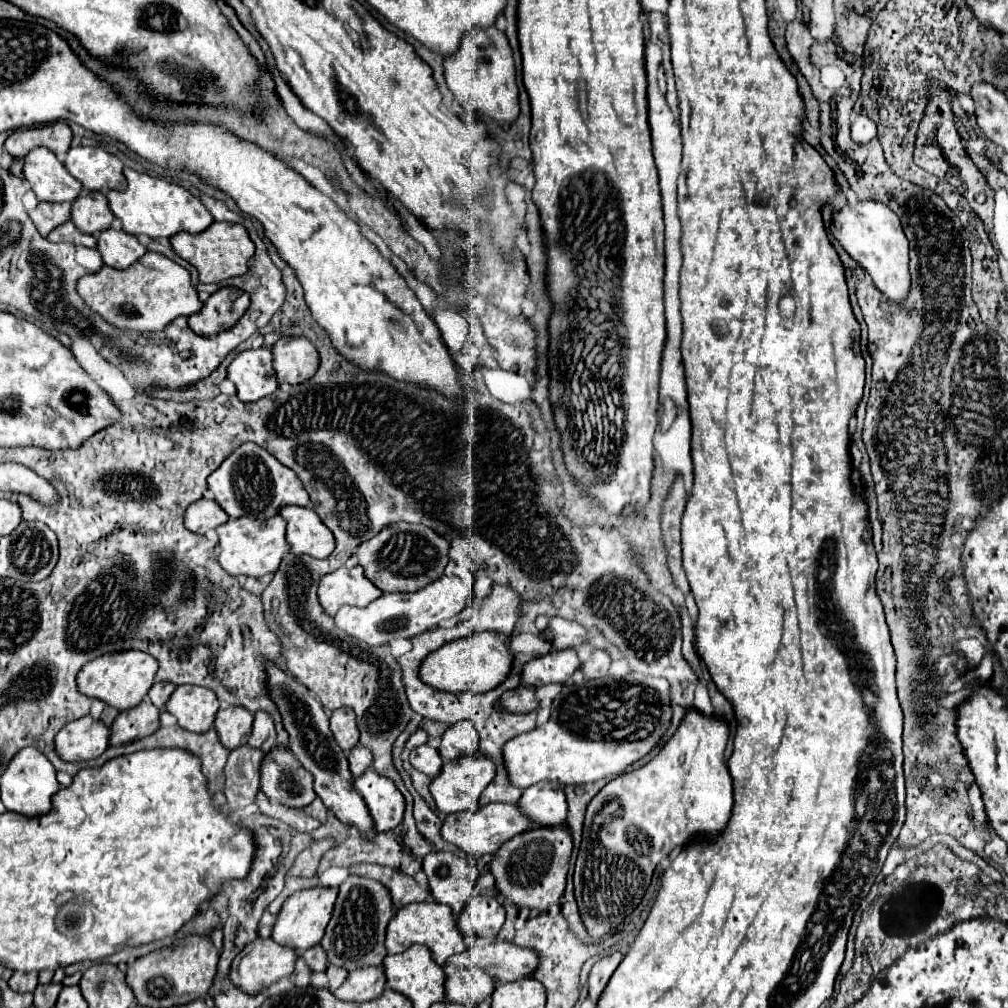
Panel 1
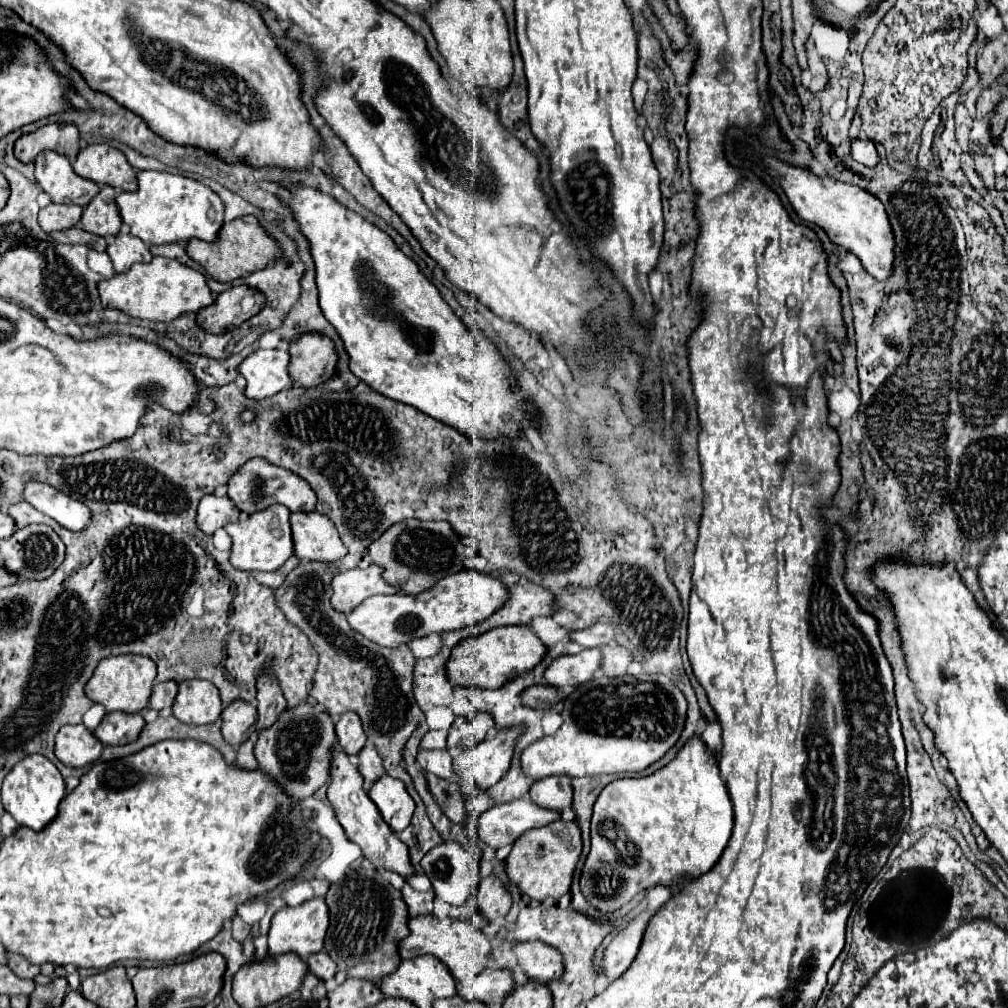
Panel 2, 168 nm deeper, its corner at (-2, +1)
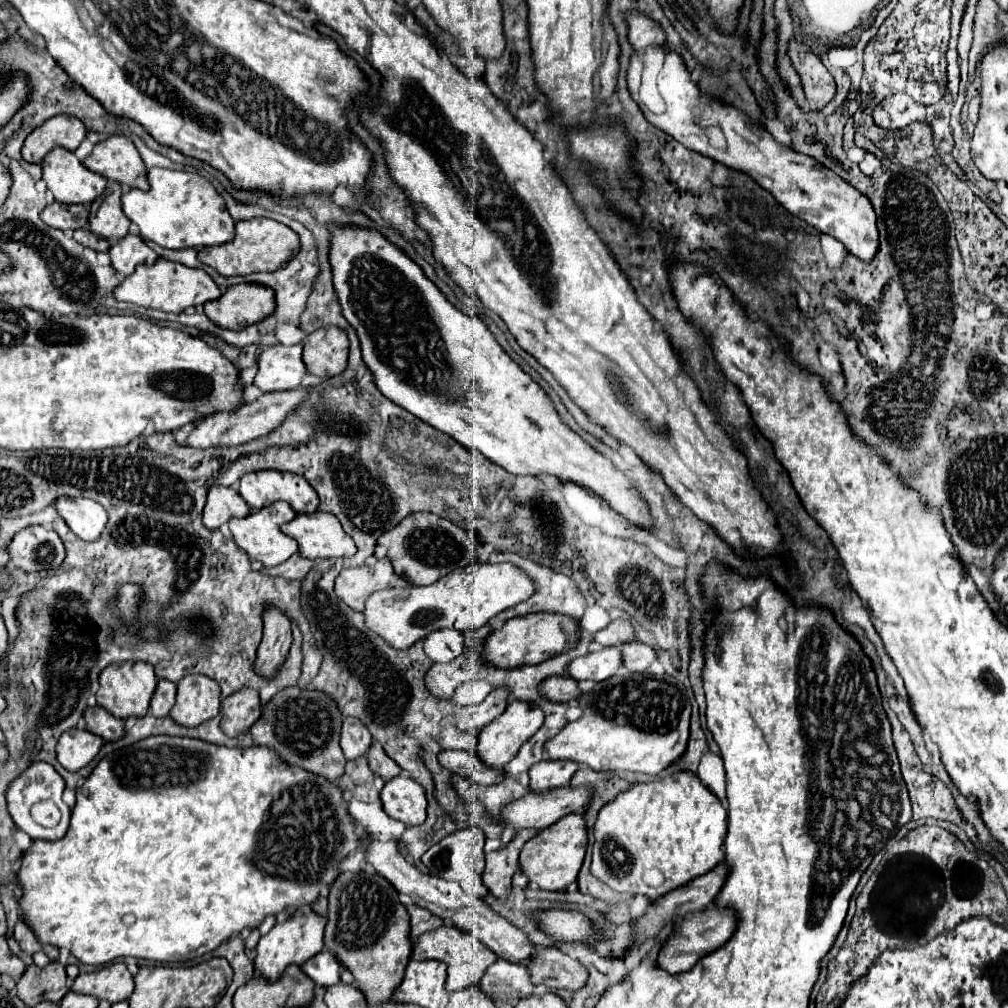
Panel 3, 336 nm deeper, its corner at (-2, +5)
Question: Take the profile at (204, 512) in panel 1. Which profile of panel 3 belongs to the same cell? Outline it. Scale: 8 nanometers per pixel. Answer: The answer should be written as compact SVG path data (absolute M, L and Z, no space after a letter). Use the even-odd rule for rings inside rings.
M215 485L209 489L207 505L203 511L203 525L207 529L219 529L231 517L247 517L251 513L249 505L243 501L239 491L233 487Z

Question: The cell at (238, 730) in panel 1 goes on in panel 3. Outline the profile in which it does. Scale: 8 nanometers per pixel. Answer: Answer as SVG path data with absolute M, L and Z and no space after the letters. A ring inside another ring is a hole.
M241 689L241 693L233 693L221 703L221 729L229 737L237 737L251 729L251 725L261 717L261 701L255 689Z

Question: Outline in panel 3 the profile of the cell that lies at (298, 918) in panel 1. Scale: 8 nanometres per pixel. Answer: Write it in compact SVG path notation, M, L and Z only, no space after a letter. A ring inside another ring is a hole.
M315 913L293 915L285 923L277 923L265 937L261 937L257 945L257 957L253 961L255 969L265 981L275 983L289 965L303 965L303 961L307 961L309 957L313 957L323 949L323 929L325 929L325 919Z

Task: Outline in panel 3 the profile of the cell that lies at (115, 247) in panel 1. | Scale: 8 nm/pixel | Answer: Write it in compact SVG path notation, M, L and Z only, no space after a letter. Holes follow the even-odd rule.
M127 235L115 245L111 245L109 257L115 271L123 277L131 275L137 265L153 265L159 259L159 255L141 237L135 235Z

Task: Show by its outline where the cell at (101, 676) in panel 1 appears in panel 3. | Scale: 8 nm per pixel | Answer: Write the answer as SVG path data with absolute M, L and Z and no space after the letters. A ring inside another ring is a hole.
M127 661L127 663L117 663L101 671L99 675L99 691L97 691L97 703L107 709L113 717L127 719L127 717L143 717L149 711L149 701L155 693L157 687L157 677L153 673L153 667L143 661Z

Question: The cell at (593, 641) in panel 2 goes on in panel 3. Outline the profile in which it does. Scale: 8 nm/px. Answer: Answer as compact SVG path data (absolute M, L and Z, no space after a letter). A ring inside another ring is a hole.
M617 619L609 627L605 627L603 631L595 633L595 641L605 645L605 647L623 645L623 643L633 641L633 639L635 639L635 627L627 619Z

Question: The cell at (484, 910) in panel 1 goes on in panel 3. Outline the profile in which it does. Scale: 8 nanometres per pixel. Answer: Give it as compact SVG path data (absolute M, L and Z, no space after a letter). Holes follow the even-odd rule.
M525 829L523 833L517 833L505 847L487 853L483 883L497 899L505 901L507 895L511 893L511 877L519 869L519 853L535 833L537 831L533 829Z

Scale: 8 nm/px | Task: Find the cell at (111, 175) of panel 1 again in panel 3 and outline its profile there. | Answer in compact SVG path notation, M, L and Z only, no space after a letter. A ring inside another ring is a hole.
M113 135L95 145L93 153L83 161L83 165L111 181L117 181L129 189L147 191L147 167L129 137Z

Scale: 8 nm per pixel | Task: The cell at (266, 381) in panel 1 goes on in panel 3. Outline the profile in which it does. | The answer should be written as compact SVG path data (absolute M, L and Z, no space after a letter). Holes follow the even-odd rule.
M303 343L297 345L273 345L265 347L259 355L259 373L255 377L255 385L263 391L287 391L301 385L301 379L307 375L307 367L303 363Z

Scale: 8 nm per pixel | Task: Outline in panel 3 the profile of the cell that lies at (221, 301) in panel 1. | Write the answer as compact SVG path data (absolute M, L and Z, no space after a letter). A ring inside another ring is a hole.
M239 283L227 289L219 299L205 303L205 315L223 329L239 331L263 321L275 311L275 291L263 285Z

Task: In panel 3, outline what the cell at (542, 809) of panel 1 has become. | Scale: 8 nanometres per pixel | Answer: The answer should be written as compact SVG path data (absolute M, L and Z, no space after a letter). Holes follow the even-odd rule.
M539 761L529 769L529 787L533 793L541 793L545 789L555 789L567 785L579 765L571 765L571 761Z

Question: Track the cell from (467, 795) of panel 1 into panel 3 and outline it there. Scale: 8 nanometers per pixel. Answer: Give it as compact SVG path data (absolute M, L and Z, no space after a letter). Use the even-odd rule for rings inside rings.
M511 701L505 709L503 715L499 715L497 719L493 719L487 727L483 727L483 731L479 733L479 745L477 745L477 755L481 757L481 761L485 761L491 767L503 767L507 765L515 753L519 751L519 747L535 733L539 731L539 727L543 725L545 715L537 705L527 705L525 701Z

